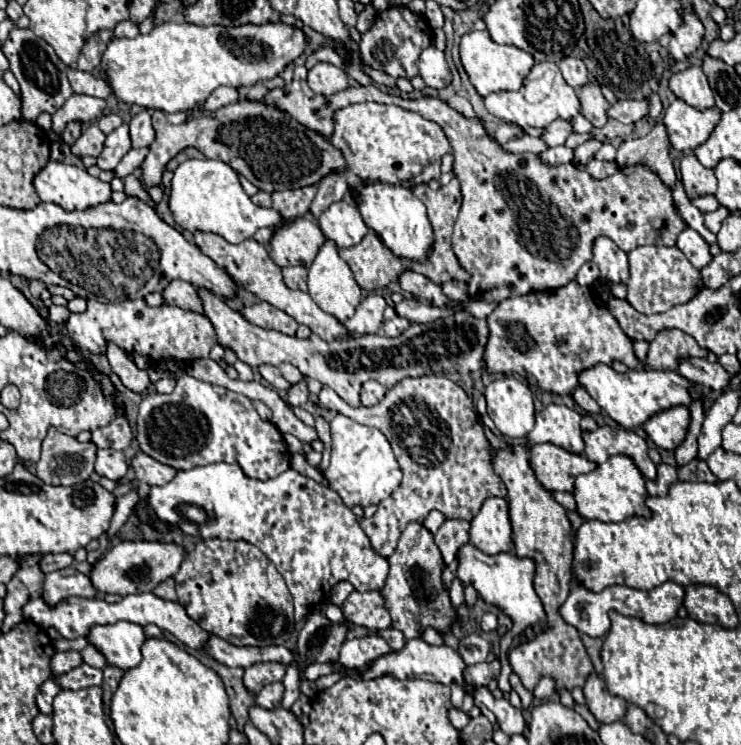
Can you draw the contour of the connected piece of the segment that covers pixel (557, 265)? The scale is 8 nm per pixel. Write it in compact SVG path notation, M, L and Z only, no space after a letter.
M293 81L285 87L269 89L269 93L263 97L265 105L271 105L279 111L289 113L295 121L299 121L311 131L317 131L325 139L329 139L333 133L333 113L337 109L343 109L351 103L361 103L361 101L393 103L403 109L411 109L421 117L441 125L443 133L447 135L451 143L451 155L455 159L453 173L459 179L461 193L463 193L463 205L453 231L453 253L459 259L461 267L471 275L471 281L467 283L471 299L499 303L507 297L563 287L567 285L567 281L575 279L575 273L581 269L585 261L591 261L591 245L599 235L611 237L617 247L629 253L631 249L641 245L675 245L675 237L685 229L683 219L677 215L673 207L671 189L651 169L643 165L623 167L619 169L619 173L603 181L595 181L589 173L579 171L573 163L545 165L533 153L523 153L523 155L505 153L501 145L487 135L485 127L479 121L463 117L441 99L391 97L387 93L381 93L373 85L349 87L345 91L325 97L325 95L313 93L307 81Z

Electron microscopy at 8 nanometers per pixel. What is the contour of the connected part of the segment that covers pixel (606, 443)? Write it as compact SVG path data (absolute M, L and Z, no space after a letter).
M599 427L597 431L583 433L585 455L593 463L603 463L611 455L627 455L633 459L645 479L655 479L657 467L647 455L647 443L637 433L623 427Z

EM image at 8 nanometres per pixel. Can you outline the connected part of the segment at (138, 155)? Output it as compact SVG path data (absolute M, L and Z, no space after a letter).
M131 149L123 159L121 159L121 163L117 165L117 169L115 169L115 175L117 177L125 177L125 175L129 175L129 173L135 173L139 167L141 167L141 163L145 161L145 157L147 157L147 149Z

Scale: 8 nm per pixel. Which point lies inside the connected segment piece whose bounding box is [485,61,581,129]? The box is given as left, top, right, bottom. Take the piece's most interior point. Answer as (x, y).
(545, 97)

